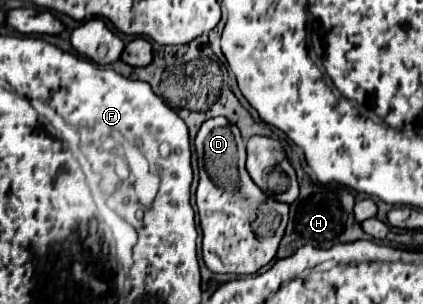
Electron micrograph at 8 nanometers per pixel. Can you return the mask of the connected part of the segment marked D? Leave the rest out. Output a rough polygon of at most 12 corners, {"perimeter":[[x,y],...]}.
{"perimeter":[[227,117],[195,137],[203,261],[253,275],[289,205],[245,171]]}

